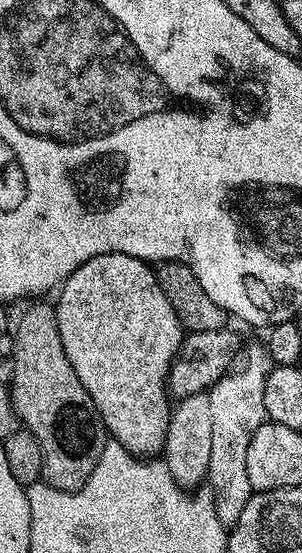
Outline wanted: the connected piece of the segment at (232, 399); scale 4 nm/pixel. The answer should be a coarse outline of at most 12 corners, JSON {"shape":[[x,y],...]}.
{"shape":[[237,352],[207,390],[214,436],[206,478],[225,527],[252,498],[246,451],[265,424],[270,361]]}

